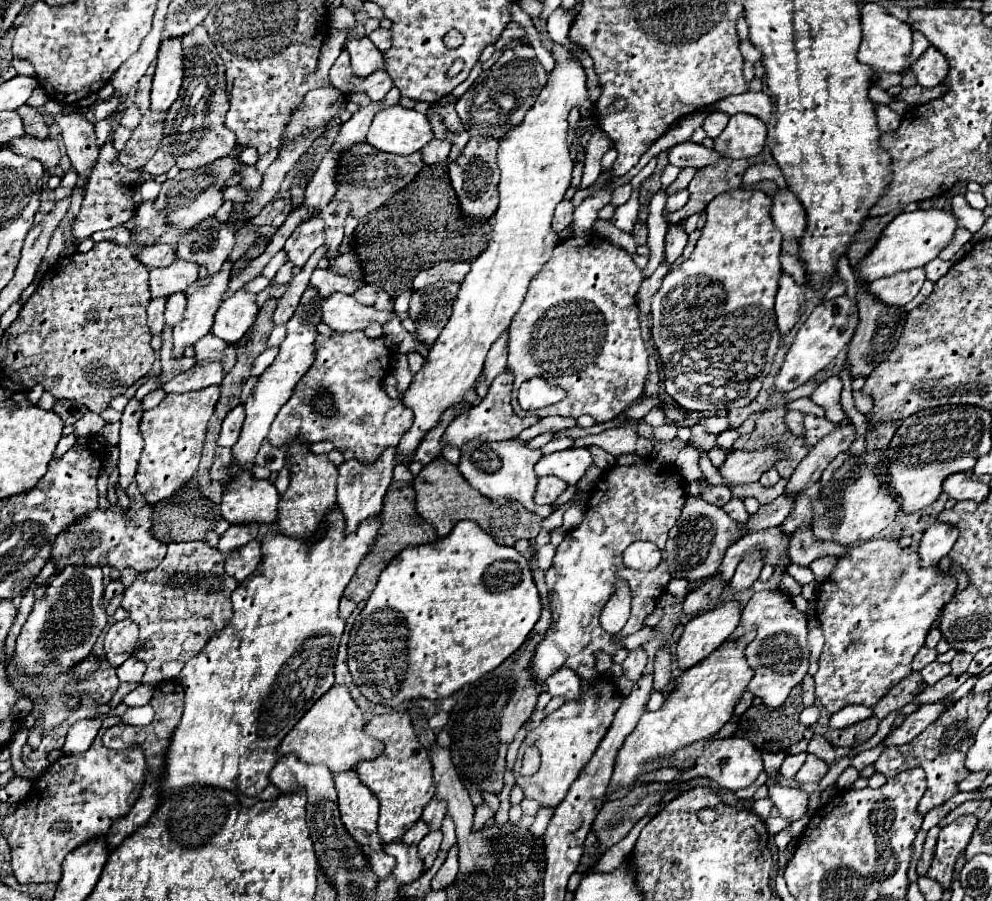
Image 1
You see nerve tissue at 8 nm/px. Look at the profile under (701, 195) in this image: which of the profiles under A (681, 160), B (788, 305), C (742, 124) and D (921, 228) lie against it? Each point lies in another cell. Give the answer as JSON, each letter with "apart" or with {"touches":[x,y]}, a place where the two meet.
{"A":{"touches":[711,164]},"B":"apart","C":{"touches":[736,158]},"D":"apart"}

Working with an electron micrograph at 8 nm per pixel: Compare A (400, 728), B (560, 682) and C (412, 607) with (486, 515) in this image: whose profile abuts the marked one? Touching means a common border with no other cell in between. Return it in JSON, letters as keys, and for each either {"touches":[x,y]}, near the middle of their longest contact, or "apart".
{"A":"apart","B":"apart","C":{"touches":[480,528]}}

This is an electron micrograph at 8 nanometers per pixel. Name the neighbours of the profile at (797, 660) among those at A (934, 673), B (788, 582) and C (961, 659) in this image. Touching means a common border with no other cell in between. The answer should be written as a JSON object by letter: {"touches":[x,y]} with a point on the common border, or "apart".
{"A":"apart","B":{"touches":[786,592]},"C":"apart"}

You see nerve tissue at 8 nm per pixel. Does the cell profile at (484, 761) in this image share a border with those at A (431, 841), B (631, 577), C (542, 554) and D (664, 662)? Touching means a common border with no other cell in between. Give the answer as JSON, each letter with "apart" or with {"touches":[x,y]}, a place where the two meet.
{"A":"apart","B":{"touches":[529,663]},"C":{"touches":[537,566]},"D":"apart"}

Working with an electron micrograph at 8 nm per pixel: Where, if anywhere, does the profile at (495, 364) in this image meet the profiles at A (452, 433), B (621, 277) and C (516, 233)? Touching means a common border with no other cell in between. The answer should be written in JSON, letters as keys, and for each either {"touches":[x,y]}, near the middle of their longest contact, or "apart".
{"A":{"touches":[497,376]},"B":{"touches":[507,350]},"C":{"touches":[486,357]}}

